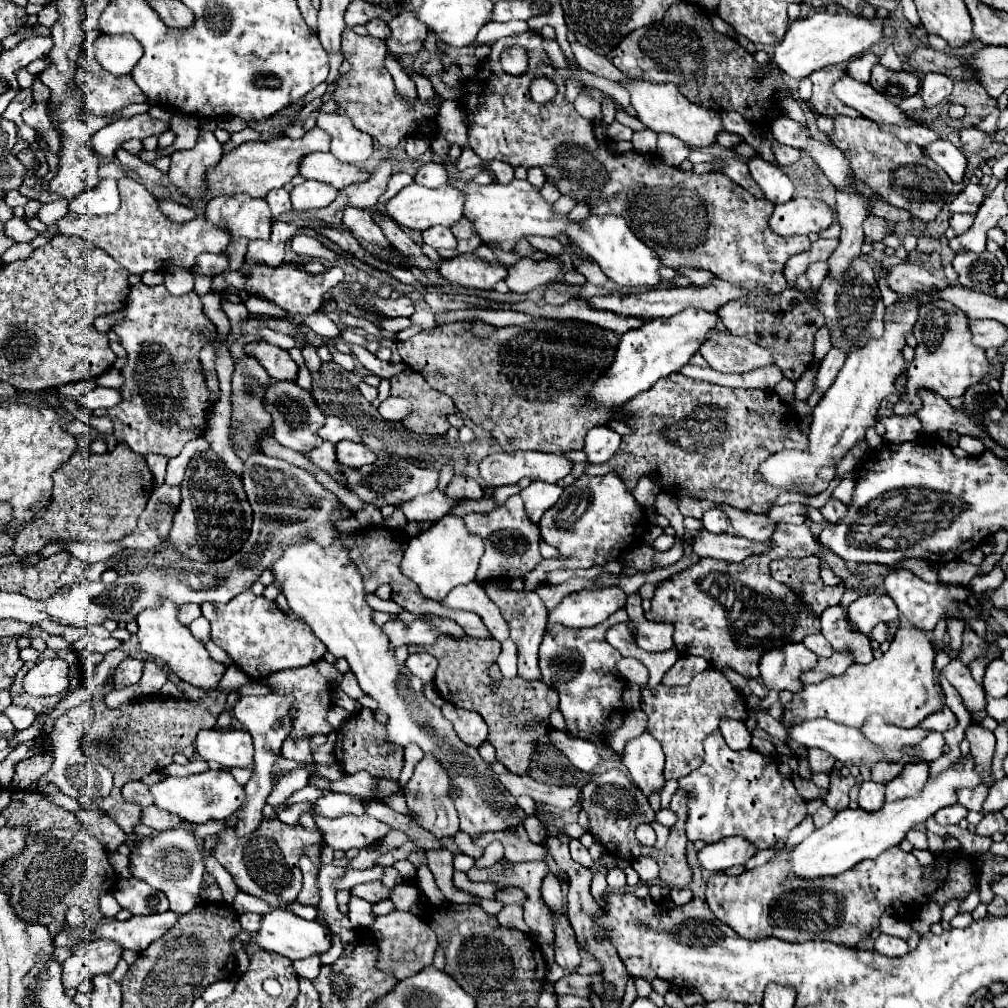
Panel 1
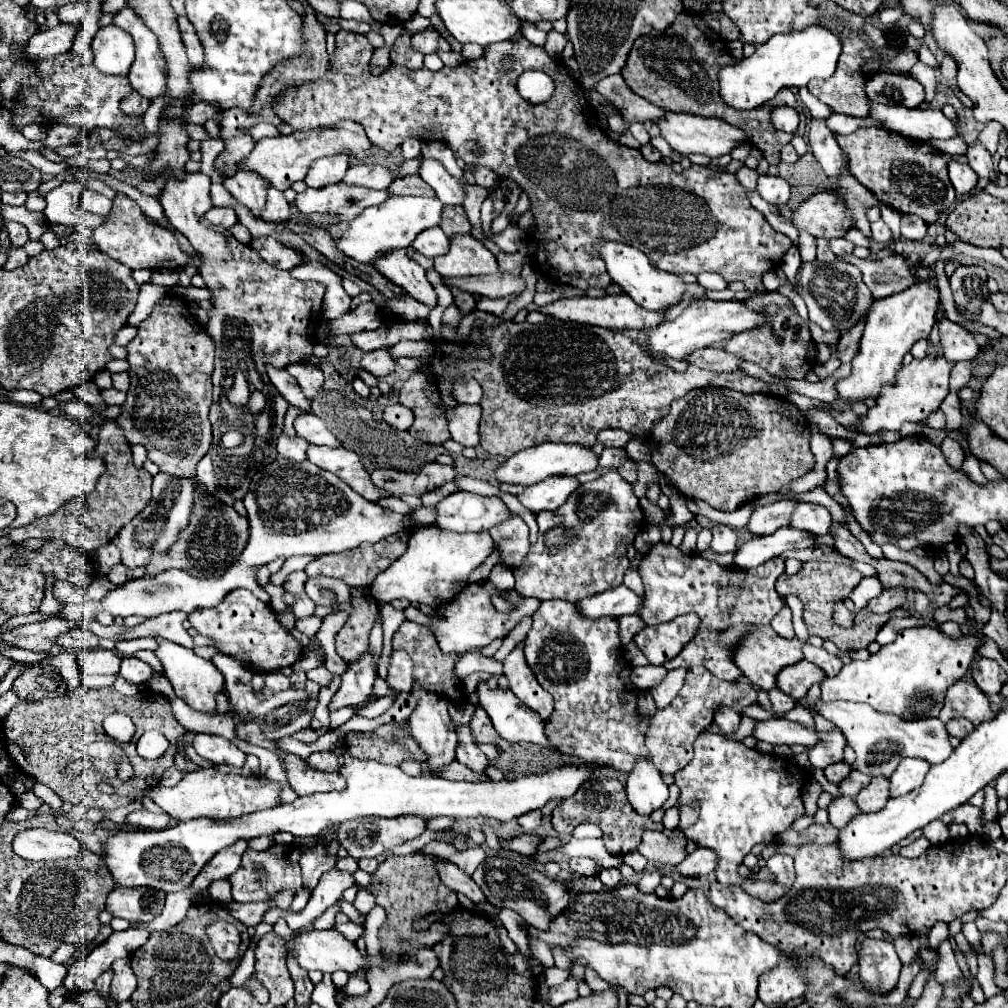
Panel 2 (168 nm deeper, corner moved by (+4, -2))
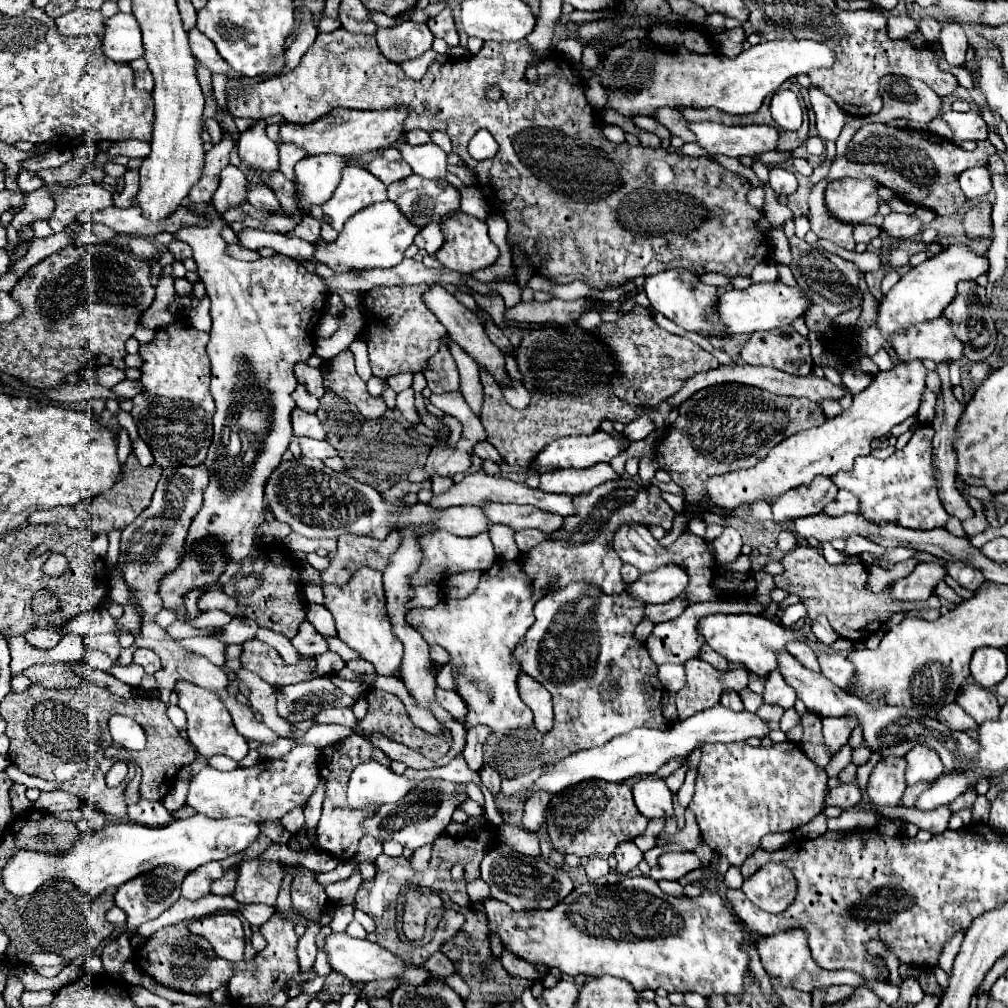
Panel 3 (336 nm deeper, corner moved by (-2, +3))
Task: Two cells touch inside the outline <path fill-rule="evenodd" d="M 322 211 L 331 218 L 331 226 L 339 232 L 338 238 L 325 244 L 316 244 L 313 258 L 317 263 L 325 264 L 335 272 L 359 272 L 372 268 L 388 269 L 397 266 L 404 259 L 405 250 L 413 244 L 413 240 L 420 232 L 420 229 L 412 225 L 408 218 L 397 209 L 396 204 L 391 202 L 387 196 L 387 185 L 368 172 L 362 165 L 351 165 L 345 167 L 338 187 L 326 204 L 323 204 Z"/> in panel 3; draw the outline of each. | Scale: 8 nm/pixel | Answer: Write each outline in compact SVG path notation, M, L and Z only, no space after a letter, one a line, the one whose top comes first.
M362 165L345 167L338 187L322 211L331 218L331 226L340 233L348 218L360 210L388 199L387 185Z
M391 200L372 204L354 214L344 223L338 238L325 244L316 244L313 258L335 272L359 272L372 268L388 269L404 259L405 250L413 244L420 229L397 209Z

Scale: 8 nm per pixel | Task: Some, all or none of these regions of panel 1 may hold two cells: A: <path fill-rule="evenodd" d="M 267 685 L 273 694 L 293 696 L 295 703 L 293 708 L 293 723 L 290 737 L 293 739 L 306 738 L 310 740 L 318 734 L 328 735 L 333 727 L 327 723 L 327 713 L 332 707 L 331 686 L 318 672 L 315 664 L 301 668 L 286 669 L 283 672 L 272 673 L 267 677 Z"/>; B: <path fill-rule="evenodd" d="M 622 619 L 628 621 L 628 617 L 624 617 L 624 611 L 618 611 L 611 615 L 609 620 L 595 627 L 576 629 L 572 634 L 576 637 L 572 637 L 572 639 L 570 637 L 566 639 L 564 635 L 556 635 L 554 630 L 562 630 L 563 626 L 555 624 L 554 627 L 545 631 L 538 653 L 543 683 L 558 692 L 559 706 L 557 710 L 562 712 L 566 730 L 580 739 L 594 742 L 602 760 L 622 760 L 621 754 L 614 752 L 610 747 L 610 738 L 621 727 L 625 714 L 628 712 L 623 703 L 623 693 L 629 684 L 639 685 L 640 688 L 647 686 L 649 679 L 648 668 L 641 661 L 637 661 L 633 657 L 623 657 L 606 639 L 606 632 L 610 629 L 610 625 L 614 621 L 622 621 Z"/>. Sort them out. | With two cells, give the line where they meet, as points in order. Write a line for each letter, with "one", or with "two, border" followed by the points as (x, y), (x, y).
A: one
B: two, border (623, 657), (616, 665), (618, 671), (629, 683)

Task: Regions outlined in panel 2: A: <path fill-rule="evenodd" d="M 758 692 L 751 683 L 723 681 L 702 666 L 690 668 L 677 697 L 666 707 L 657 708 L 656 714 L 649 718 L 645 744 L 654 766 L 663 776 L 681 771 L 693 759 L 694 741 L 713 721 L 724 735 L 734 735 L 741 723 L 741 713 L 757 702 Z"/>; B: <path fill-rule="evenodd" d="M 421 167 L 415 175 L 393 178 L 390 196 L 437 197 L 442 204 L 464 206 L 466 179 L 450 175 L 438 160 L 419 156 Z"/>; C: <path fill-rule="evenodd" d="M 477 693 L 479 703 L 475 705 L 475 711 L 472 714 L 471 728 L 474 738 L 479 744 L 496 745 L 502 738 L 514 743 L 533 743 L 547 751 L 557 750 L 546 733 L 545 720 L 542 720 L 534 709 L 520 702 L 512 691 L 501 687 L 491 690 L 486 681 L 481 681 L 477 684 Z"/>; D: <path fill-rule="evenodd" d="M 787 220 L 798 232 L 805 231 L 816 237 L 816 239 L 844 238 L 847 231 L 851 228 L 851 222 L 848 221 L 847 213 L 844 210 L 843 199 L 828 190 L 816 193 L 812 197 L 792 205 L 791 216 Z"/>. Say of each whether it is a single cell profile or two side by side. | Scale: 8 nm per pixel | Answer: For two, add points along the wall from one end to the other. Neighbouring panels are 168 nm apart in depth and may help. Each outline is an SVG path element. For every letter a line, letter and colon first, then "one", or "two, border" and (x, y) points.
A: two, border (740, 714), (727, 706), (720, 706), (714, 712), (714, 720)
B: two, border (417, 172), (433, 190), (435, 195)
C: two, border (478, 703), (489, 717), (494, 730), (501, 737)
D: one

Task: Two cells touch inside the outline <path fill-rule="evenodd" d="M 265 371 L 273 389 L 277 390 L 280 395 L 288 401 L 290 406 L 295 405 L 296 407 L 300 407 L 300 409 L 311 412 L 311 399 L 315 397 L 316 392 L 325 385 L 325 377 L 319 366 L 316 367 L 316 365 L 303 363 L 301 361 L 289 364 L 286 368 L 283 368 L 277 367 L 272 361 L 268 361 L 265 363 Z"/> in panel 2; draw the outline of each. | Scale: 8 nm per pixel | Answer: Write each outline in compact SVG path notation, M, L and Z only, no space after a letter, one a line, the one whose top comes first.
M272 361L265 363L265 371L274 390L277 390L289 405L295 405L311 412L311 400L301 392L298 381L283 367L277 367Z
M301 361L289 364L285 369L298 381L301 392L303 392L303 395L309 400L315 397L316 392L325 385L325 377L319 366L316 367L316 365L303 363Z

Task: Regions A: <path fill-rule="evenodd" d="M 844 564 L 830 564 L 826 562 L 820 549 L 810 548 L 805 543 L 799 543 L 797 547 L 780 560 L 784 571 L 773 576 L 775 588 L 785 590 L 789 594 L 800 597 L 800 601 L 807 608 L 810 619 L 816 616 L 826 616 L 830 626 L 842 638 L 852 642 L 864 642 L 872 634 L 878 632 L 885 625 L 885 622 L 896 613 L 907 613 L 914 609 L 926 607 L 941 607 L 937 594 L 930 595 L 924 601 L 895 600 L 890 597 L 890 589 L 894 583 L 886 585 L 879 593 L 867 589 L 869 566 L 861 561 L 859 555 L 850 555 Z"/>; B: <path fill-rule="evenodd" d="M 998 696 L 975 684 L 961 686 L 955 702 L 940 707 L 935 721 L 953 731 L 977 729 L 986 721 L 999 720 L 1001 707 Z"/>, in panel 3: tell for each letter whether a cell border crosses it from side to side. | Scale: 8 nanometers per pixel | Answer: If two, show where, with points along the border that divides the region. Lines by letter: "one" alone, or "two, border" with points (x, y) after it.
A: one
B: two, border (955, 703), (963, 709), (977, 726)

